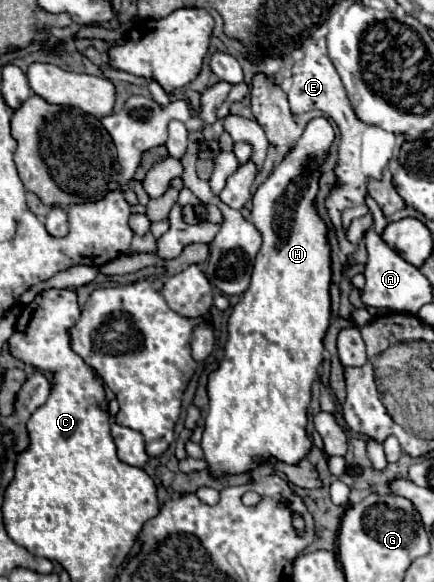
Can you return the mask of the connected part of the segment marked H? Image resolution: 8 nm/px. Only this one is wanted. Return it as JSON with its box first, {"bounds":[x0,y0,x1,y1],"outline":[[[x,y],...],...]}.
{"bounds":[203,117,335,475],"outline":[[[315,117],[307,123],[303,135],[293,149],[279,161],[271,175],[257,187],[253,195],[251,223],[263,237],[257,253],[251,285],[233,307],[227,329],[229,339],[225,357],[217,371],[209,375],[209,409],[203,431],[203,453],[213,475],[247,473],[257,457],[277,457],[283,463],[299,463],[309,451],[311,441],[305,433],[307,405],[311,401],[311,385],[317,379],[323,361],[323,337],[331,315],[331,243],[329,227],[315,207],[319,193],[321,167],[327,161],[335,131],[325,117]]]}

